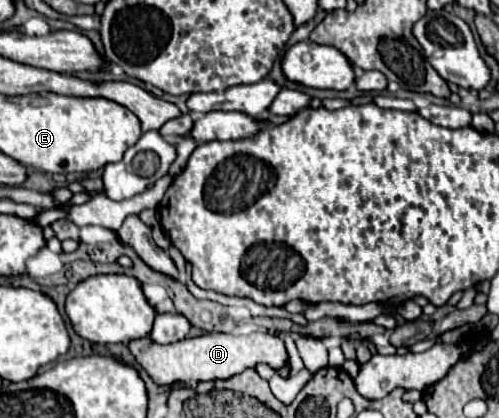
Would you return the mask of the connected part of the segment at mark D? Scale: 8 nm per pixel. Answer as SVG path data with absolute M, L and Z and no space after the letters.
M254 331L248 335L204 333L200 337L176 341L170 345L158 345L150 341L150 337L142 337L138 341L130 341L130 351L158 385L230 379L248 367L256 367L258 363L266 363L278 369L288 359L284 341L278 335L272 335L266 331Z

